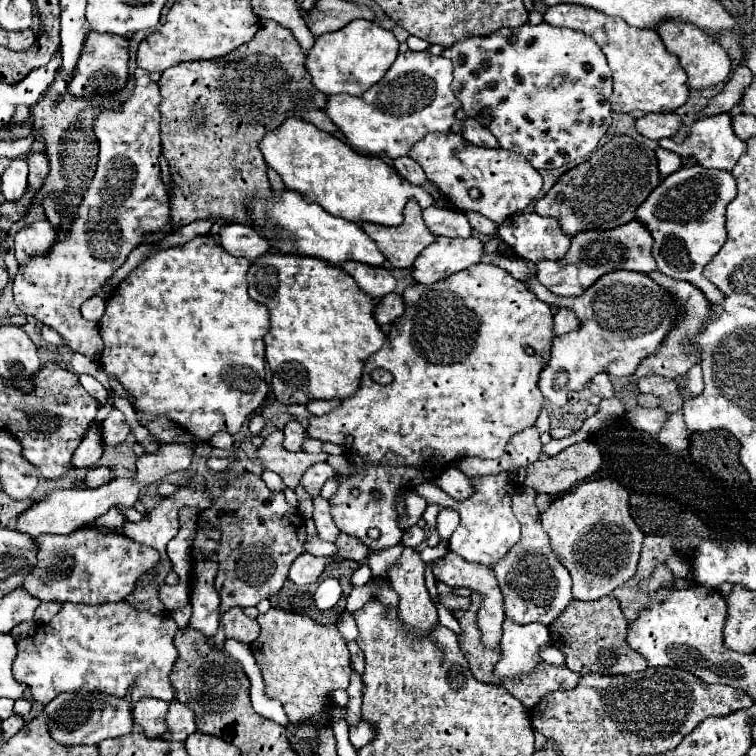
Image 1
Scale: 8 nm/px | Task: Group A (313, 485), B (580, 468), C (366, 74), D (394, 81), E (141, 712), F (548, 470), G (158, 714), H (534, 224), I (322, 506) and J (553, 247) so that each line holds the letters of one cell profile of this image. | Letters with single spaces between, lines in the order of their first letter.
A
B F
C
D
E G
H J
I

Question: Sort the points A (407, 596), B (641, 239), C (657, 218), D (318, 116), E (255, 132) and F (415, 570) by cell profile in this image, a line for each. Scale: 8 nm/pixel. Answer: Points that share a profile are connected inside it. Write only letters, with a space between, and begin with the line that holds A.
A F
B
C
D E

